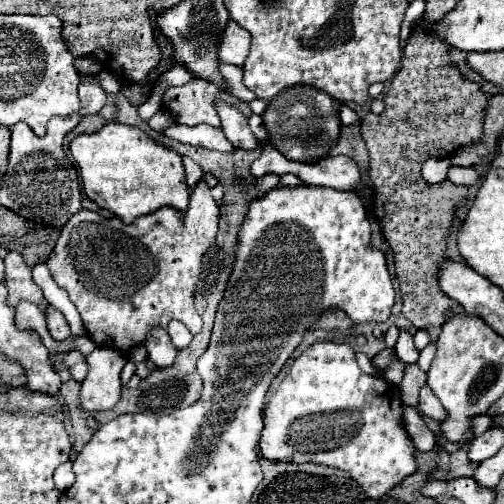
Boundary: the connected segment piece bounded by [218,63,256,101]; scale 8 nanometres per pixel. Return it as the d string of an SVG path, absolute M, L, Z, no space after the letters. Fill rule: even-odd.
M218 63L218 71L222 73L222 79L224 79L224 89L238 97L240 101L254 101L256 95L244 85L244 79L242 79L242 67L238 65L228 65L228 63Z

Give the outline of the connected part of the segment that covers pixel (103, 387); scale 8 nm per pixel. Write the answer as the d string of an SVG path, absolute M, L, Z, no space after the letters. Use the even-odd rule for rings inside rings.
M96 347L88 357L88 375L80 389L80 407L86 411L112 409L120 401L120 371L124 357L112 349Z

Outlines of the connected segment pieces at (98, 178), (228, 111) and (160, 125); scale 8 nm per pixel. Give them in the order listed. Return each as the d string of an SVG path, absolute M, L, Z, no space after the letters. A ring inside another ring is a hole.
M110 121L98 133L76 137L70 145L70 153L72 153L72 159L76 161L84 193L96 205L114 213L124 223L132 223L136 217L154 213L160 207L174 207L182 213L188 209L190 193L188 193L186 177L184 177L182 157L176 151L166 149L164 145L152 141L144 131L140 131L136 127L124 125L124 123L118 123L118 121Z
M216 103L216 109L222 119L222 131L226 133L226 137L236 149L250 151L250 149L266 145L266 141L260 141L254 137L254 133L248 127L248 119L238 109L224 103Z
M158 111L158 113L148 121L150 129L154 129L154 131L164 131L166 127L170 127L170 125L174 125L174 123L176 123L174 115L170 115L170 113L166 113L166 111Z

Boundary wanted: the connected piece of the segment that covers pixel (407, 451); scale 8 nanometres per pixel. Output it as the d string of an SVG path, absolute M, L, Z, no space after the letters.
M312 343L294 363L290 373L286 375L286 379L278 385L276 393L270 397L266 411L262 411L262 419L264 419L264 433L260 439L260 451L264 455L264 459L268 461L282 461L282 463L318 463L318 465L326 465L326 467L334 467L334 469L342 469L348 471L352 475L354 481L358 481L358 485L372 497L378 499L382 495L386 495L392 487L396 487L400 481L404 481L408 475L412 475L416 471L416 461L414 461L414 443L404 427L404 419L402 419L402 401L400 401L400 393L398 387L388 385L384 379L380 377L370 377L366 373L360 371L358 363L356 363L356 355L354 349L348 343Z

